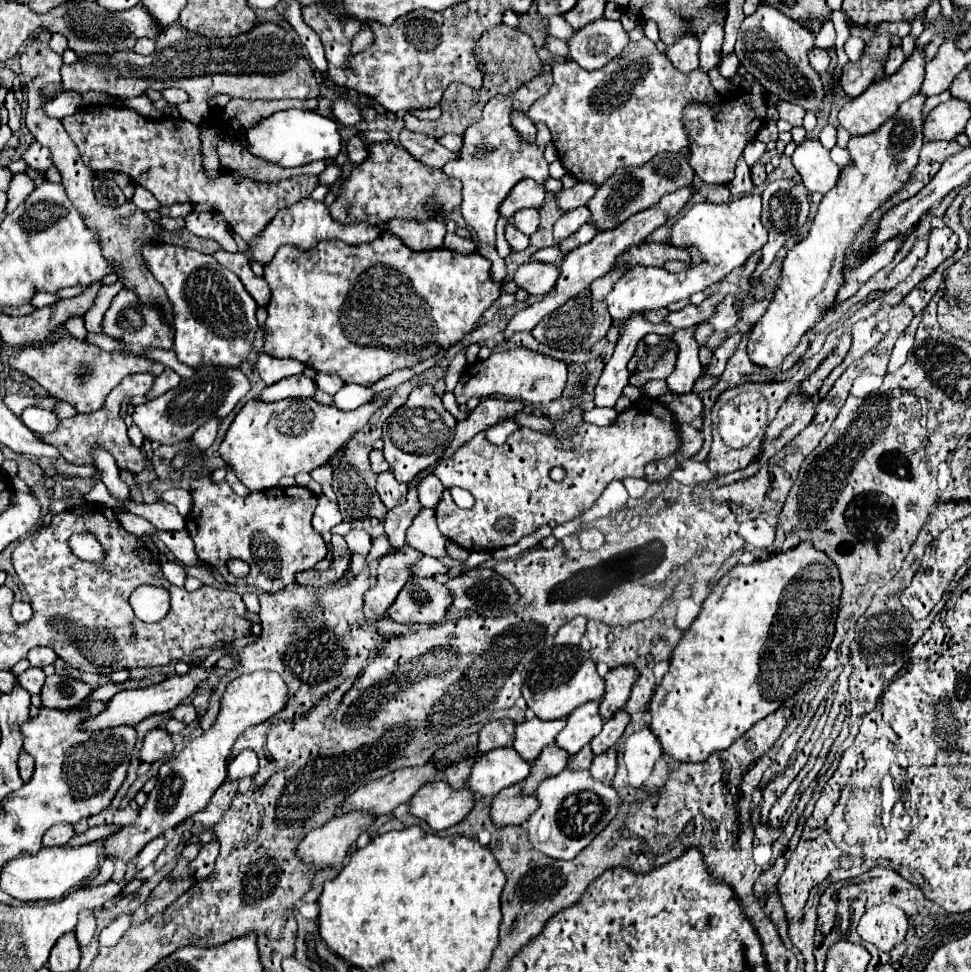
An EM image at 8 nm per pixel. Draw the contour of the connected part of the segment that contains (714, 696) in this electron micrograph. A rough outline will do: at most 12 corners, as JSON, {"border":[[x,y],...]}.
{"border":[[810,542],[732,568],[652,694],[702,762],[812,680],[840,574]]}

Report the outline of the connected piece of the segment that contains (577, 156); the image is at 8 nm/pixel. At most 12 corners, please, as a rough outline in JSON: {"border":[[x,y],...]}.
{"border":[[648,38],[566,60],[528,116],[576,180],[688,150],[682,110],[720,102]]}

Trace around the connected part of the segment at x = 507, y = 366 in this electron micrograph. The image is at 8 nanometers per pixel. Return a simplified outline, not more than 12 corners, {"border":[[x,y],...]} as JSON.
{"border":[[518,348],[466,366],[454,396],[548,404],[566,364]]}

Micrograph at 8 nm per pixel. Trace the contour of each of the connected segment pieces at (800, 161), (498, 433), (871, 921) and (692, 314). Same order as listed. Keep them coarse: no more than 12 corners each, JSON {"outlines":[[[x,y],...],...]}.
{"outlines":[[[814,138],[792,162],[810,194],[826,194],[840,174]],[[508,420],[484,430],[492,444],[502,444],[506,436],[520,428],[516,420]],[[892,904],[866,910],[860,938],[884,952],[908,930],[904,910]],[[706,298],[700,306],[688,304],[670,312],[664,322],[690,328],[714,314],[724,298]]]}

